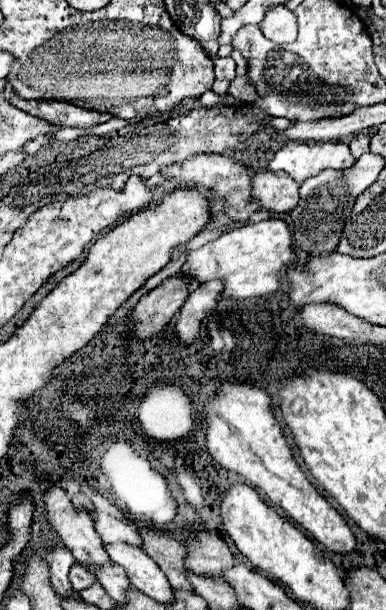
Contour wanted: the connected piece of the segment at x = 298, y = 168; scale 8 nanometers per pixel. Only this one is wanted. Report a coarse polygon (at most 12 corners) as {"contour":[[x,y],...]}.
{"contour":[[289,141],[272,158],[298,184],[356,160],[346,142]]}

